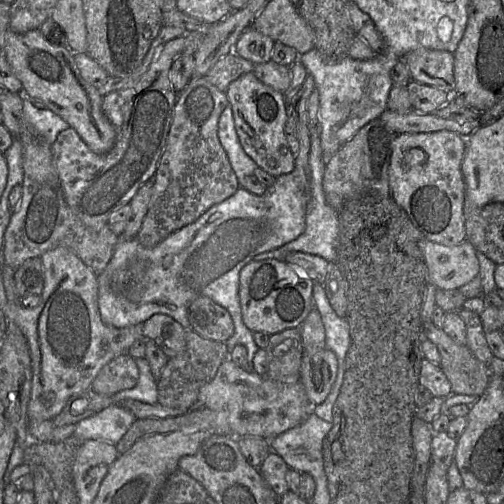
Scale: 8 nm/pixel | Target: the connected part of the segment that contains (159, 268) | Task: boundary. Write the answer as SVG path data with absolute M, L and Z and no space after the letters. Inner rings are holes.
M292 173L281 175L276 178L275 183L267 187L267 191L263 195L256 195L247 191L243 188L239 188L231 197L224 200L223 202L216 204L209 208L204 214L202 214L195 222L188 224L181 229L175 231L174 233L170 234L167 238L165 238L162 242L160 242L155 247L145 247L143 246L136 238L126 238L125 236L119 237L119 241L115 246L113 256L104 269L104 271L98 274L98 306L100 315L104 323L109 326L113 326L116 328L125 328L128 326L134 326L137 324L141 324L148 320L155 314L165 314L170 316L179 324L181 324L186 330L189 329L189 320L188 320L188 308L190 304L200 296L206 296L211 298L215 303L222 305L223 307L228 308L228 311L231 316L238 318L243 322L242 319L242 312L241 306L239 301L238 295L238 287L239 287L239 276L241 269L249 262L254 261L253 258L260 253L276 249L288 242L291 242L298 238L305 230L306 227L306 209L308 205L308 193L305 193L301 187L299 186L299 176L296 176ZM141 259L145 260L147 263L147 269L145 272L144 277L141 280L141 283L136 288L129 289L127 292L121 292L115 290L111 286L111 278L114 271L118 269L122 269L126 267L131 260Z

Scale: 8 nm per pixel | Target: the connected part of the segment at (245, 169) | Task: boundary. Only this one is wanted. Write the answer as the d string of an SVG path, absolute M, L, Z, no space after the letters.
M230 104L226 106L219 118L218 137L238 179L252 176L258 165L246 154L239 141Z

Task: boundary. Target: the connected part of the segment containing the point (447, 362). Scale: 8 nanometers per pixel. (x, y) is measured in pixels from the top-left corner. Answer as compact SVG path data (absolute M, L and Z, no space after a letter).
M432 322L423 323L423 338L433 342L441 355L441 369L451 383L452 393L481 396L492 374L467 345L455 342Z

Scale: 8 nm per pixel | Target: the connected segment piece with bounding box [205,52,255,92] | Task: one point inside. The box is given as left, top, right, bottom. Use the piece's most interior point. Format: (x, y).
(229, 68)

